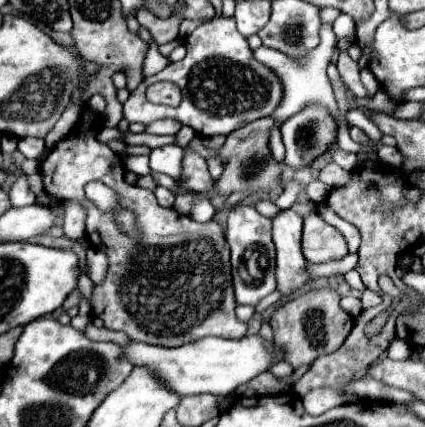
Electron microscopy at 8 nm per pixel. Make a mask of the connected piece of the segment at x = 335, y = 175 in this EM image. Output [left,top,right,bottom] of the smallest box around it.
[319,162,351,186]

